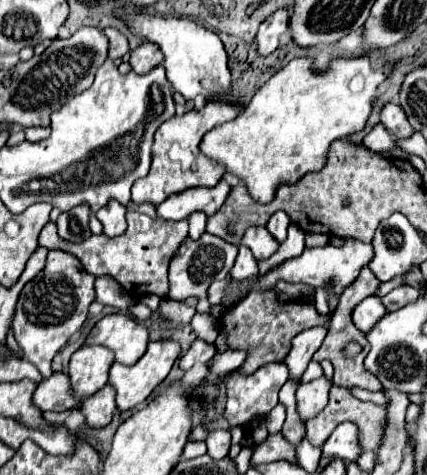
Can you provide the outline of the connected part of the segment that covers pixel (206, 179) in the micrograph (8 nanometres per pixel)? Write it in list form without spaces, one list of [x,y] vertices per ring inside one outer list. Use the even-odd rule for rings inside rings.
[[[209,100],[205,104],[205,108],[201,108],[201,110],[191,110],[191,112],[185,112],[183,116],[173,116],[171,120],[163,122],[163,126],[159,126],[159,130],[155,132],[151,170],[145,178],[141,178],[133,184],[131,200],[135,204],[151,202],[157,206],[163,200],[167,200],[171,194],[179,194],[187,188],[215,186],[221,180],[225,168],[221,164],[209,160],[207,156],[203,156],[199,150],[199,142],[205,136],[205,132],[213,130],[215,124],[223,124],[223,122],[233,120],[239,114],[239,110],[241,108],[237,104],[227,104],[221,100]]]

